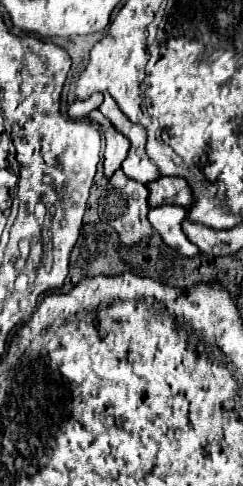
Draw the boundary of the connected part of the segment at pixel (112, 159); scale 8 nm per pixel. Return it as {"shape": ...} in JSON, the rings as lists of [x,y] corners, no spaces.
{"shape":[[[92,111],[90,113],[90,121],[100,125],[102,127],[102,133],[104,133],[104,141],[106,141],[106,147],[104,147],[104,175],[106,177],[112,177],[116,169],[120,169],[122,161],[126,159],[126,153],[128,153],[128,139],[118,133],[110,121],[100,113],[100,111]]]}

